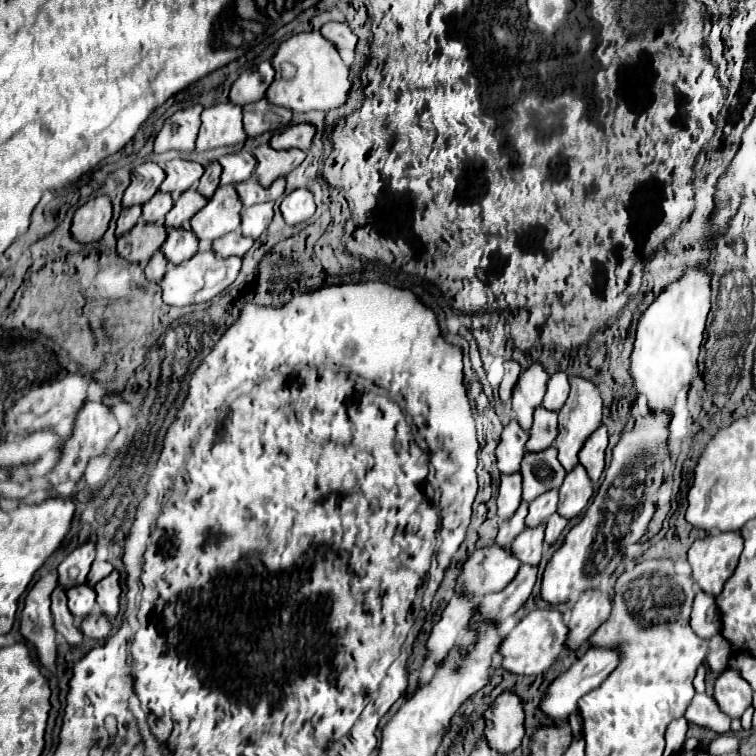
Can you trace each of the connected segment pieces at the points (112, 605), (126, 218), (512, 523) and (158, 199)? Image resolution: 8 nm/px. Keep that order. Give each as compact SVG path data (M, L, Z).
M113 570L107 578L103 578L99 584L95 584L95 592L97 592L97 606L99 610L113 620L119 612L119 594L121 594L121 586L119 586L119 572Z
M131 206L131 208L123 208L121 210L121 216L117 220L117 236L121 236L123 232L131 230L137 220L141 218L141 206Z
M523 500L521 502L521 508L511 516L511 518L507 518L501 526L499 526L499 536L497 536L497 544L501 544L501 546L511 546L513 544L513 540L525 530L525 516L527 516L527 508L529 508L529 504Z
M157 192L149 202L143 204L143 220L145 222L163 222L165 214L173 208L171 194Z

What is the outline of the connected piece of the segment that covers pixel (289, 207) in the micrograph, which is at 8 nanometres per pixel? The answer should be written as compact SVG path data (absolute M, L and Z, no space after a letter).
M299 188L291 194L285 196L285 200L281 202L281 212L283 218L289 226L297 226L301 222L307 222L313 214L315 214L315 200L313 194L305 188Z

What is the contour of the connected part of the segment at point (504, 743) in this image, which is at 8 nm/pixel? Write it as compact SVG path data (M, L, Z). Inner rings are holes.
M507 690L495 698L485 712L485 738L493 750L503 754L513 752L525 736L523 698Z

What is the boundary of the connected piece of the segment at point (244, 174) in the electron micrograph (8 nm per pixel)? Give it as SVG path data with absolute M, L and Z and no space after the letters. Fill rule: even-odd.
M241 150L241 152L235 152L235 154L221 156L219 164L223 166L221 184L239 184L239 182L243 182L251 176L257 160L247 150Z

